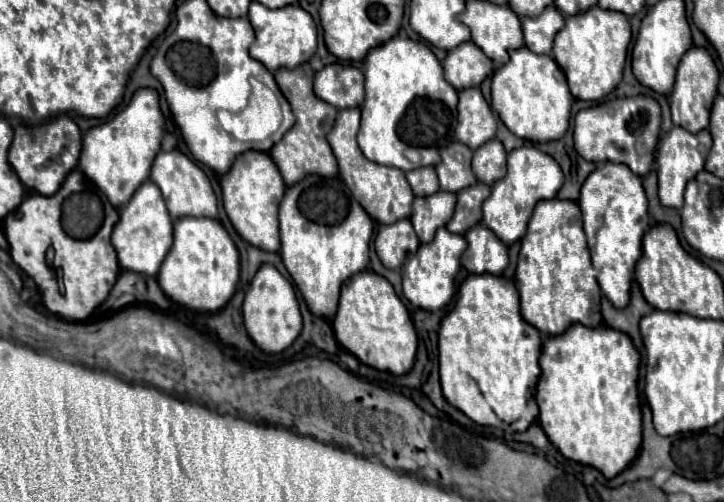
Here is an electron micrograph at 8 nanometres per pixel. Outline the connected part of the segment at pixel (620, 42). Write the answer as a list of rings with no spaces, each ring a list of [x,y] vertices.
[[[598,6],[566,18],[564,30],[556,34],[554,60],[566,74],[570,92],[578,100],[600,100],[608,96],[622,80],[626,50],[630,44],[630,22],[624,14],[602,10]]]

